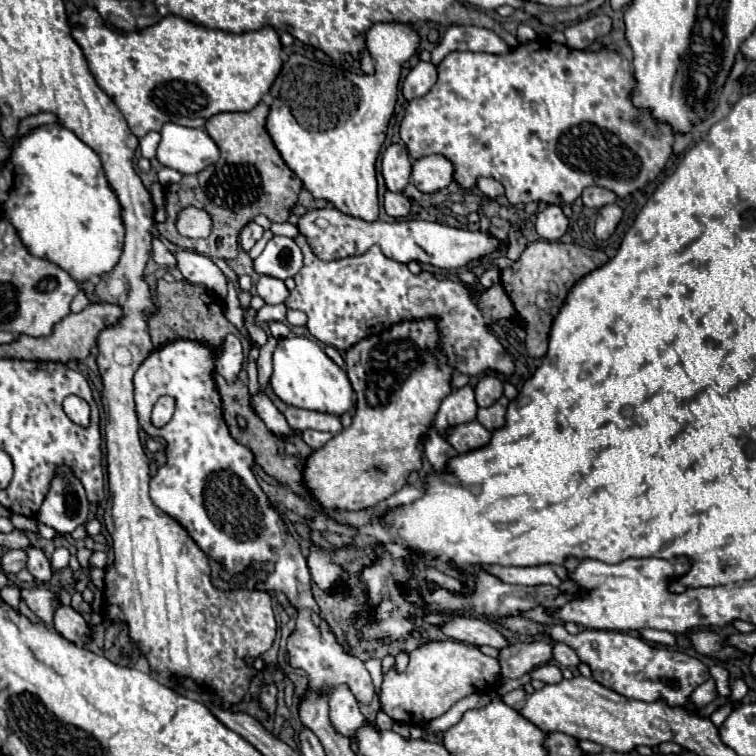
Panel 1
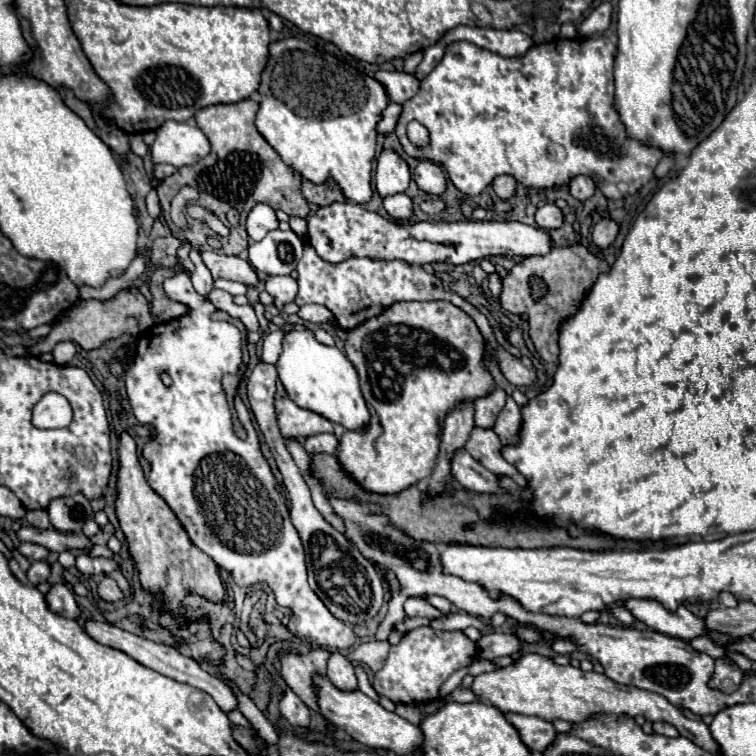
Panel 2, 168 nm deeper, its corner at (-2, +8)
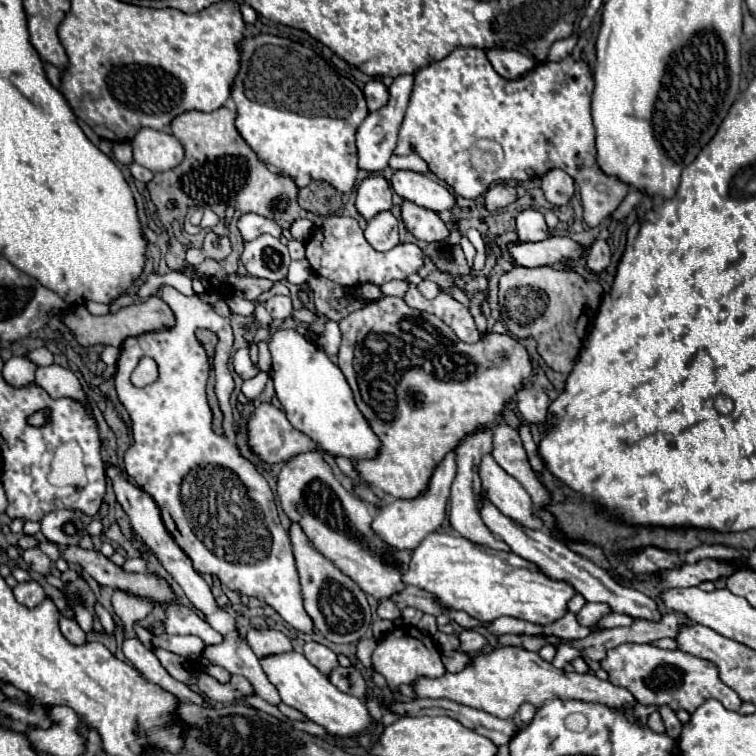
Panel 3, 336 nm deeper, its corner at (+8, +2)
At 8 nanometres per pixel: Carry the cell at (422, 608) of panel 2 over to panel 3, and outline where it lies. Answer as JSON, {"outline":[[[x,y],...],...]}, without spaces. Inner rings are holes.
{"outline":[[[386,600],[382,604],[378,604],[378,616],[380,618],[386,618],[386,620],[398,620],[400,618],[400,608],[392,602],[392,600]]]}

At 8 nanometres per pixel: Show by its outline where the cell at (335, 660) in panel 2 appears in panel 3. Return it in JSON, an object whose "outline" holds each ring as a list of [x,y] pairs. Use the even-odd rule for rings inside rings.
{"outline":[[[306,642],[304,644],[304,656],[308,658],[308,662],[312,666],[322,670],[322,674],[330,676],[332,670],[338,668],[338,656],[330,648],[326,648],[326,646],[318,644],[318,642]]]}

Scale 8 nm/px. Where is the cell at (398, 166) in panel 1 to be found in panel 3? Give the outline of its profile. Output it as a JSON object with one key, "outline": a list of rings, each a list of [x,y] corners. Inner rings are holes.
{"outline":[[[374,174],[374,176],[366,178],[358,188],[356,208],[366,220],[370,220],[374,214],[378,214],[382,210],[390,210],[392,208],[390,182],[382,174]]]}

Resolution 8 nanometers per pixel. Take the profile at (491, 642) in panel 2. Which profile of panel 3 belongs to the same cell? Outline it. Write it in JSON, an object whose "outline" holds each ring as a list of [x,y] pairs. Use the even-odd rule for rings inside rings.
{"outline":[[[464,630],[460,636],[460,650],[464,650],[466,654],[478,654],[488,642],[486,642],[486,638],[480,634],[480,632],[476,632],[476,630]]]}

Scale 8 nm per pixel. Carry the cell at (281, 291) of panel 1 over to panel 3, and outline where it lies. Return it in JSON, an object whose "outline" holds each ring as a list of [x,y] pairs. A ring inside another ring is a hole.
{"outline":[[[272,296],[266,300],[266,310],[276,320],[284,320],[292,314],[292,300],[288,296]]]}

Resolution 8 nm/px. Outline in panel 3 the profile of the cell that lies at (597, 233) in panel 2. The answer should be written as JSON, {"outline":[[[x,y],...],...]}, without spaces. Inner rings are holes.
{"outline":[[[596,240],[588,248],[588,268],[592,272],[600,272],[600,270],[608,268],[608,264],[610,264],[610,248],[608,248],[606,240]]]}

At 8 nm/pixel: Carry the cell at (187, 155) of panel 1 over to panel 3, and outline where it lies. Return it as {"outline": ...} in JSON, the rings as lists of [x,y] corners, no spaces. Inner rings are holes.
{"outline":[[[142,128],[130,144],[134,150],[134,162],[154,174],[172,170],[184,160],[182,142],[170,132]]]}

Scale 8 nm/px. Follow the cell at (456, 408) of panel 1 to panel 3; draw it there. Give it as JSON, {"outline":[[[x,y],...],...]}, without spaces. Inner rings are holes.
{"outline":[[[452,450],[436,466],[428,488],[420,496],[410,498],[410,500],[388,500],[382,508],[376,510],[376,516],[374,516],[374,522],[372,522],[374,532],[384,542],[390,542],[390,546],[394,546],[394,548],[414,550],[422,542],[422,538],[426,538],[426,534],[436,532],[440,528],[440,524],[444,520],[446,504],[448,504],[448,498],[450,498],[450,486],[452,486],[452,480],[456,476],[456,470],[458,470],[456,452]]]}

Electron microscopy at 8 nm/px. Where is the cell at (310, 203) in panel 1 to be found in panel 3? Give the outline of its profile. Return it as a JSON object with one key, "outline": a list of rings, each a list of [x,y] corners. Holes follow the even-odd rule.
{"outline":[[[314,180],[298,190],[298,204],[314,214],[330,216],[342,208],[342,196],[322,180]]]}

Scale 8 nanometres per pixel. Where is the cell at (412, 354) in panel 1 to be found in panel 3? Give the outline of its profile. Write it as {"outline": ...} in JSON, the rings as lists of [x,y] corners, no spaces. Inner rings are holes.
{"outline":[[[388,296],[388,298],[378,300],[378,302],[370,302],[364,308],[348,314],[346,318],[340,320],[340,330],[342,330],[342,346],[338,352],[338,366],[340,366],[342,374],[346,376],[350,388],[354,392],[354,400],[356,400],[358,410],[370,422],[370,428],[374,430],[374,434],[380,438],[378,454],[374,458],[368,458],[368,460],[354,460],[354,468],[358,472],[358,478],[364,484],[370,484],[370,486],[374,486],[374,488],[378,488],[384,494],[390,494],[394,498],[416,498],[418,494],[422,494],[422,490],[426,490],[426,486],[428,486],[432,470],[444,458],[444,454],[454,450],[458,446],[458,442],[464,438],[464,434],[468,434],[470,430],[478,430],[482,426],[494,426],[494,422],[500,420],[500,414],[502,414],[502,408],[506,406],[506,402],[522,386],[522,380],[530,378],[530,370],[532,370],[530,360],[528,360],[528,352],[508,334],[488,334],[484,340],[480,340],[476,344],[466,344],[440,318],[436,318],[434,314],[428,314],[428,312],[414,310],[414,308],[406,306],[406,302],[402,298],[394,298],[394,296]]]}

